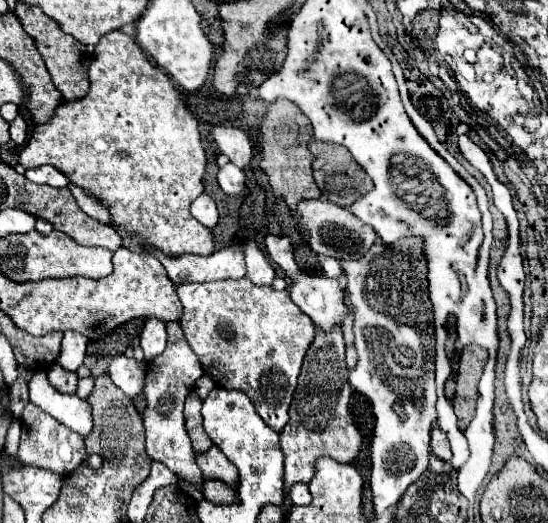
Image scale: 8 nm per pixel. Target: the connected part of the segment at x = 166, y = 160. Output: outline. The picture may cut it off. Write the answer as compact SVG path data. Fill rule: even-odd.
M116 30L102 36L96 44L88 66L88 80L90 88L84 98L62 102L48 122L36 126L30 144L20 152L20 164L24 168L50 164L60 170L70 184L88 190L88 194L98 194L100 202L104 202L112 214L112 228L122 236L124 248L142 254L150 246L168 256L212 254L212 232L190 214L190 204L204 192L202 174L206 154L200 142L198 120L184 106L170 78L148 62L132 36Z

